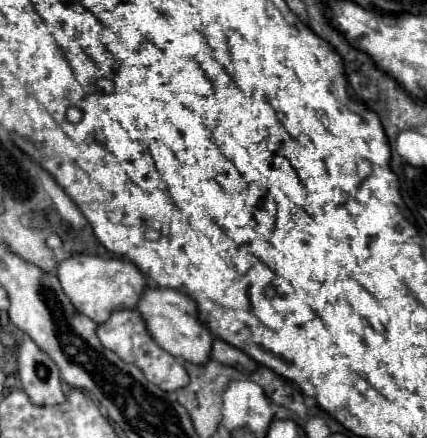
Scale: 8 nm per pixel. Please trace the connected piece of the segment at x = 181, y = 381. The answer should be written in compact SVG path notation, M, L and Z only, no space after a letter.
M132 309L112 311L108 321L100 325L98 337L100 337L100 343L106 349L120 355L120 359L140 367L140 371L144 371L146 379L150 383L156 383L162 391L176 391L176 389L188 385L188 373L184 371L184 361L176 359L174 355L168 355L166 351L160 351L160 347L156 347L156 343L152 343L152 339L148 339L148 331L144 331L144 323L140 323L140 315L136 315L136 311L132 311Z

